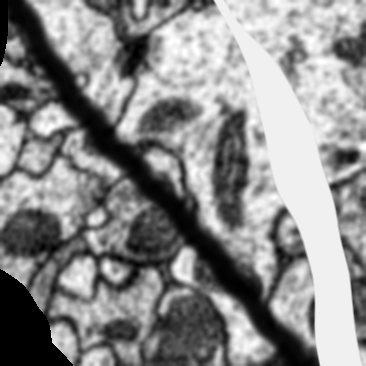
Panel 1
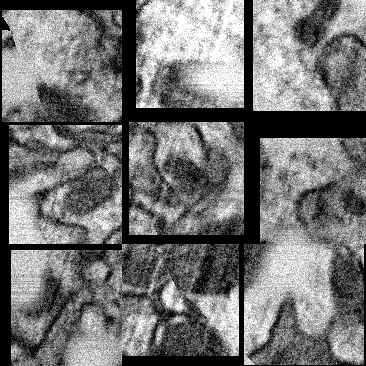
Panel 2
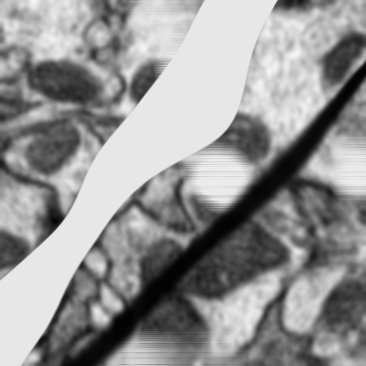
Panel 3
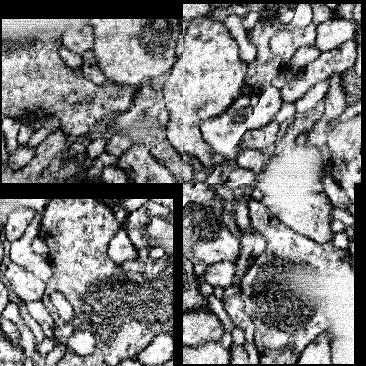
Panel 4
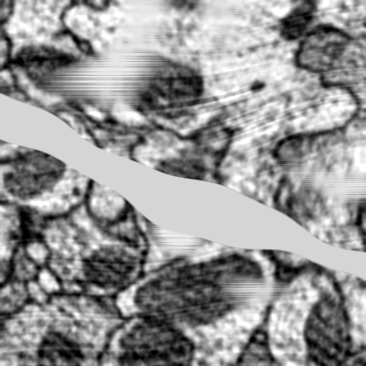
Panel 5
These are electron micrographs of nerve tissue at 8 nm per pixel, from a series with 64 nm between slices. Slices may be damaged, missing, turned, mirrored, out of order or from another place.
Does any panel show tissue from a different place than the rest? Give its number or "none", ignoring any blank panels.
4

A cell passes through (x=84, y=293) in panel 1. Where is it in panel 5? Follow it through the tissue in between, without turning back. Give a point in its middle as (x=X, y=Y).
(x=39, y=295)

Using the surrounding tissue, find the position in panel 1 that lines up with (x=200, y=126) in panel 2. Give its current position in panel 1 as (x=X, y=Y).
(x=185, y=161)

